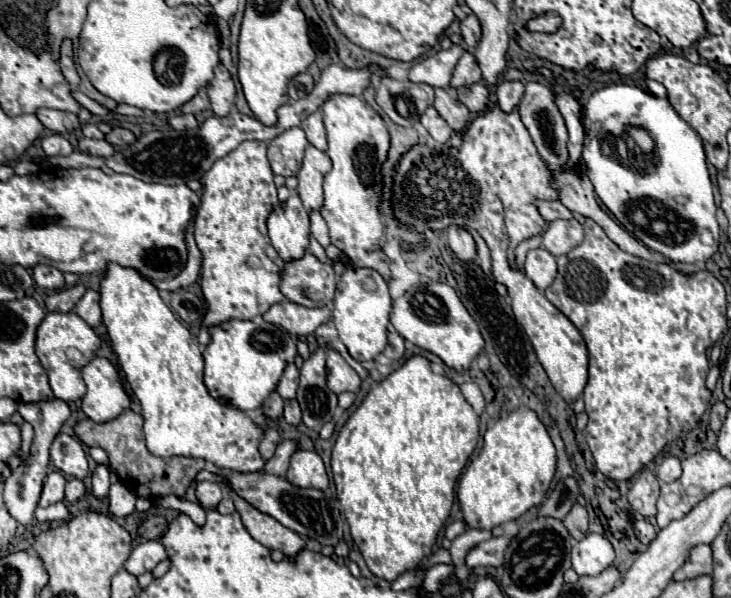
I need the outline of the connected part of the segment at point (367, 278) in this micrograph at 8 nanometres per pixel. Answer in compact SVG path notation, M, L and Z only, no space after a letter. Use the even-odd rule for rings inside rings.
M348 267L338 277L332 323L340 333L340 341L356 361L374 361L386 347L386 325L392 311L392 299L388 285L373 269L352 269Z

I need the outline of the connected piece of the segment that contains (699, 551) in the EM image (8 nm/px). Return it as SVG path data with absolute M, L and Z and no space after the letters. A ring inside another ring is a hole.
M700 545L696 549L692 549L686 565L682 569L676 571L676 579L674 581L684 581L684 579L692 579L698 575L710 575L712 573L712 547L710 545Z

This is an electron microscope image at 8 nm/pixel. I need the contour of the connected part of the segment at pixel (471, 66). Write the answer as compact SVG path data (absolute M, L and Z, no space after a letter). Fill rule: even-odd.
M466 49L466 53L460 57L452 81L450 81L450 91L456 91L460 87L470 87L480 81L480 67L476 65L476 59L472 57L472 51Z

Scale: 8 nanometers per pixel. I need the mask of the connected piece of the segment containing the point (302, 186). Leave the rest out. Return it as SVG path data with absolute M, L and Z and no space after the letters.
M308 145L304 163L296 175L298 177L298 195L300 195L306 211L322 209L322 203L324 203L322 181L330 169L332 169L330 157L324 151Z

